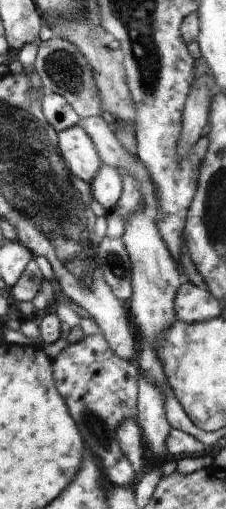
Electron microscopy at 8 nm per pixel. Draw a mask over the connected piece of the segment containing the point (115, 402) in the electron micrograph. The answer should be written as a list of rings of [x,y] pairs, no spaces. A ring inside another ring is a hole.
[[[94,334],[84,336],[84,338],[68,344],[63,348],[62,352],[54,358],[53,378],[55,378],[55,386],[59,390],[59,394],[63,397],[67,410],[71,414],[71,418],[75,421],[85,445],[89,449],[92,456],[101,458],[105,467],[105,474],[112,484],[118,486],[130,486],[133,480],[136,480],[138,474],[130,465],[127,465],[122,457],[119,456],[120,451],[117,450],[117,428],[121,426],[121,422],[133,418],[137,422],[137,397],[139,396],[139,378],[141,369],[136,368],[131,360],[121,360],[111,348],[103,336],[103,334]]]

